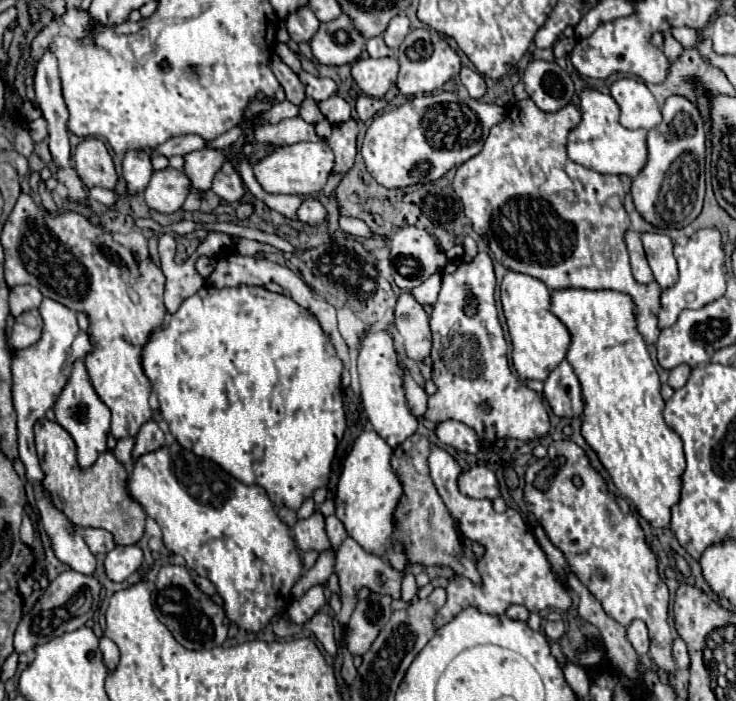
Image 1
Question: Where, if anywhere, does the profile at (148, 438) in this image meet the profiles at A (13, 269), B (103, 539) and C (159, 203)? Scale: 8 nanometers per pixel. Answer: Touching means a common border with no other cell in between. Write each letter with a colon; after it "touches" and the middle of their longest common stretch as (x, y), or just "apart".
A: touches (141, 426)
B: apart
C: apart

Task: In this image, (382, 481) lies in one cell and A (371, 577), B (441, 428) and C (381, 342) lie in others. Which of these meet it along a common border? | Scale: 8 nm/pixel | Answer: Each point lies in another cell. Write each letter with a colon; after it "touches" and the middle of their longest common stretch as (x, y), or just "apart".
A: touches (364, 548)
B: apart
C: touches (381, 437)

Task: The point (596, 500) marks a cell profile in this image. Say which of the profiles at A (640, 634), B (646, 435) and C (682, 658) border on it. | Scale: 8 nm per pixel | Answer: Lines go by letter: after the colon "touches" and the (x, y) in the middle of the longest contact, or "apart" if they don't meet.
A: touches (647, 631)
B: touches (625, 499)
C: touches (672, 654)

